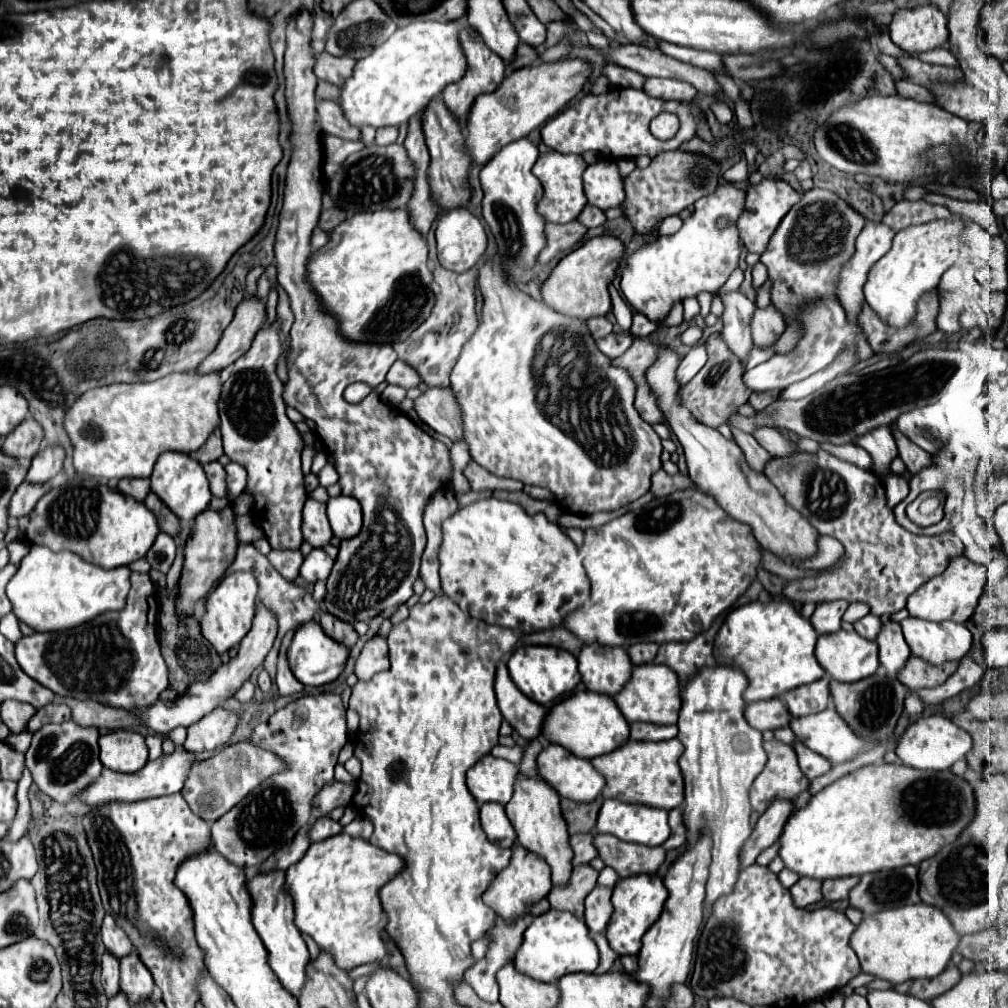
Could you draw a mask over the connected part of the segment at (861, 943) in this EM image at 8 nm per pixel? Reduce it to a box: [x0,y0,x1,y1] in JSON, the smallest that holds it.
[851,903,961,983]

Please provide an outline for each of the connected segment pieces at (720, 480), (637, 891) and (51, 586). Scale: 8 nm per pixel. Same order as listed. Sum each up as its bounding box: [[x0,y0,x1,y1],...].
[[647,347,819,559],[607,875,667,955],[7,545,129,631]]

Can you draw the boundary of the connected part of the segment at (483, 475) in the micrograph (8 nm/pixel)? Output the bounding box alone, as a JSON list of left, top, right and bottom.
[463,461,523,491]

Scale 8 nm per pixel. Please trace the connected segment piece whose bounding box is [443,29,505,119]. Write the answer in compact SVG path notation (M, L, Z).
M463 29L463 31L459 33L459 43L461 43L463 55L465 55L465 59L467 59L467 71L465 71L465 75L463 75L461 81L447 85L445 91L443 91L443 101L445 101L445 105L447 105L447 107L451 109L451 113L453 113L455 117L459 117L459 119L463 119L463 117L469 113L469 109L471 109L471 105L473 105L473 101L475 101L477 95L495 91L495 89L501 85L503 77L505 77L505 61L503 61L497 53L493 53L481 39L483 39L483 37L481 37L475 29Z

